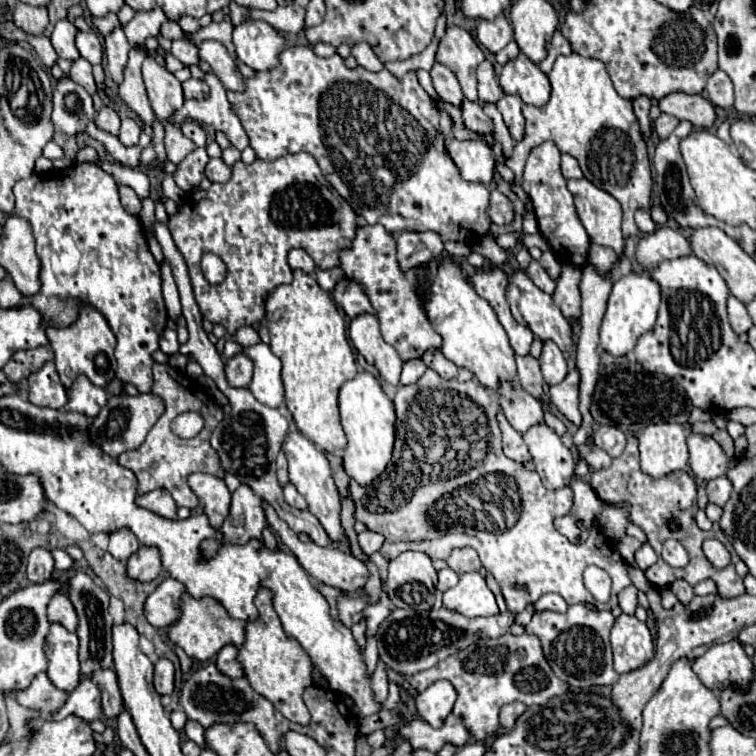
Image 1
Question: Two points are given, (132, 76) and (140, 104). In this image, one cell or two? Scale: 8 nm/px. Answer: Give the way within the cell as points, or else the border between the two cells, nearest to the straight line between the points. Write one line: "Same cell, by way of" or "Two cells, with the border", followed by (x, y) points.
Same cell, by way of (134, 90)

